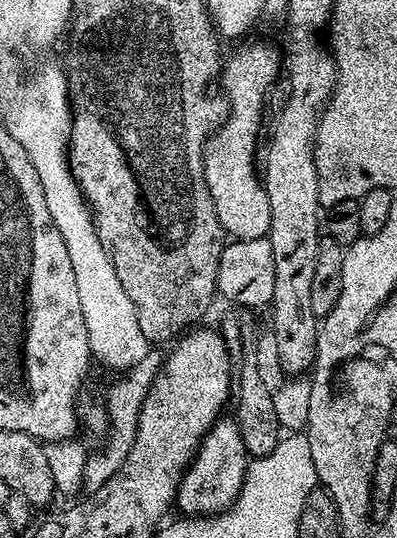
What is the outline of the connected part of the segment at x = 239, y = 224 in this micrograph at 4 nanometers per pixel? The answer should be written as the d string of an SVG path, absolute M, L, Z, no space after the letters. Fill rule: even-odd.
M249 43L241 47L233 56L224 60L219 76L219 87L226 99L229 100L229 117L224 127L209 136L209 142L205 145L203 157L203 171L207 181L207 189L211 193L211 199L215 205L215 213L219 217L222 229L226 236L234 240L239 239L264 239L269 234L271 225L271 205L265 192L259 167L253 164L253 154L257 151L257 134L261 131L261 110L265 107L265 94L273 82L278 82L283 71L283 59L269 43Z

